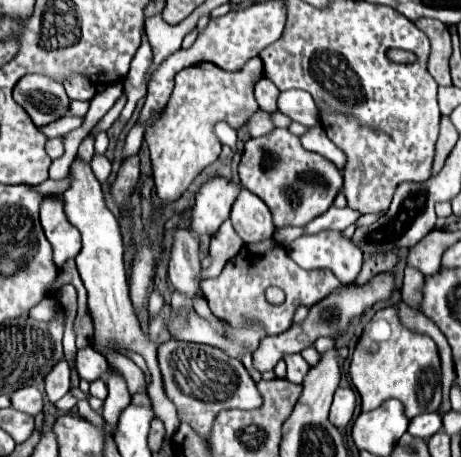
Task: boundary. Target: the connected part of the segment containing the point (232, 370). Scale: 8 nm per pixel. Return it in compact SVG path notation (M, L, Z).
M170 340L158 348L158 362L164 376L164 388L168 398L176 404L180 420L188 422L200 436L208 436L216 416L222 410L254 410L262 406L262 394L256 382L236 358L230 358L224 350L208 344L194 344L184 340Z

